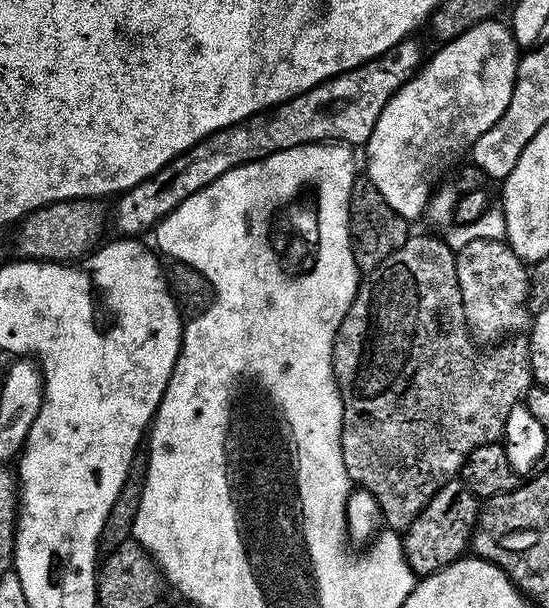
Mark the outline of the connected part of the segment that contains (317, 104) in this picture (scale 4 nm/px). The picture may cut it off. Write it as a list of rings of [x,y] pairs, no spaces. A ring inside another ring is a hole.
[[[416,38],[404,40],[392,51],[366,62],[349,72],[324,80],[318,86],[282,102],[267,112],[259,112],[234,126],[226,126],[190,146],[190,150],[174,158],[158,174],[138,182],[129,192],[123,193],[115,201],[116,209],[111,209],[110,224],[117,228],[124,238],[143,237],[144,228],[155,229],[178,205],[186,202],[190,194],[198,194],[210,182],[222,178],[230,170],[255,160],[265,160],[270,154],[297,148],[303,144],[323,144],[335,142],[349,146],[367,145],[378,114],[394,94],[406,82],[421,71],[426,53]]]

